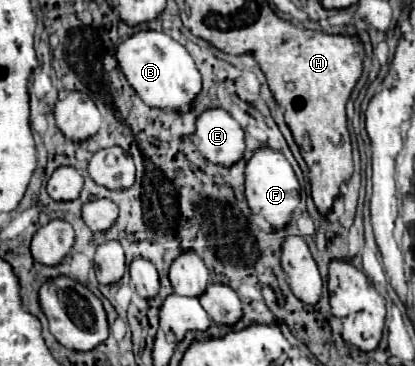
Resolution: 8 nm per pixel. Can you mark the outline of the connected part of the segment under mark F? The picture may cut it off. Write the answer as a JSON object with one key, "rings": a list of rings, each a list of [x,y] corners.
{"rings":[[[261,148],[253,154],[253,158],[247,162],[245,168],[245,196],[251,212],[263,216],[273,230],[283,230],[293,220],[293,212],[301,200],[299,182],[291,164],[285,160],[281,152],[275,152],[271,148]]]}

